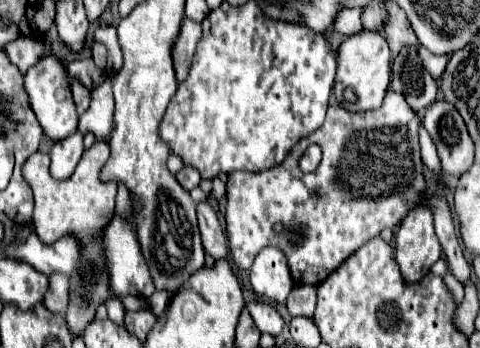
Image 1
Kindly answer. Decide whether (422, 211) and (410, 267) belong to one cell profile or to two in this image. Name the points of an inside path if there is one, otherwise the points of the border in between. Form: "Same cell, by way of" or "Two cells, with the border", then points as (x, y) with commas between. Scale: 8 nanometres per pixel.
Same cell, by way of (411, 255), (407, 265)

